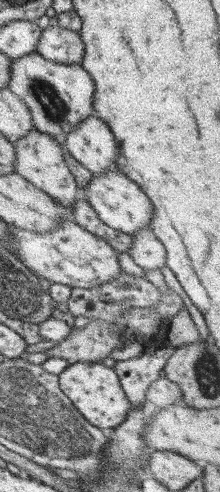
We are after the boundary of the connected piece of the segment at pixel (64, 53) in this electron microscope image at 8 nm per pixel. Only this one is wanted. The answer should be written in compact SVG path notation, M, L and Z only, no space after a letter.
M58 26L42 28L35 52L58 64L79 64L84 47L78 32Z

